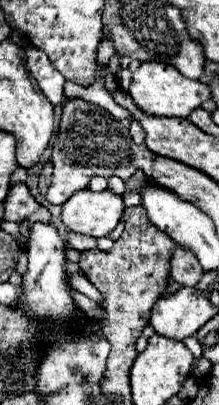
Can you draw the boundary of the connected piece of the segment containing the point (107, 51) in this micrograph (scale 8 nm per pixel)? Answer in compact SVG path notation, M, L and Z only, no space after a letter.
M102 41L102 45L98 47L98 61L100 61L98 65L102 65L102 69L104 69L112 55L114 55L114 47L110 45L110 41Z

